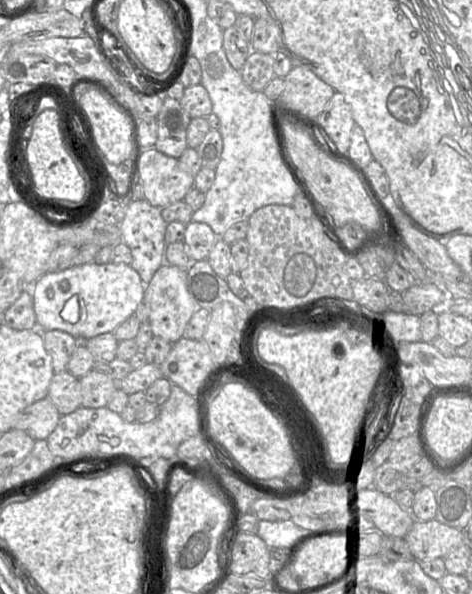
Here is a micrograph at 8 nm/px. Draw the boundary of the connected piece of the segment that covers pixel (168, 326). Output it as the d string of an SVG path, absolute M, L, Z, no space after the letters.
M164 263L145 285L143 302L149 310L149 323L155 337L173 344L184 337L184 331L198 309L187 287L187 269Z

